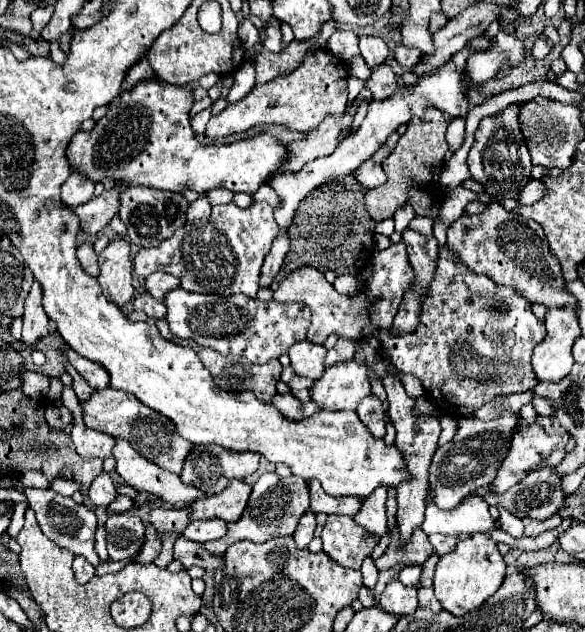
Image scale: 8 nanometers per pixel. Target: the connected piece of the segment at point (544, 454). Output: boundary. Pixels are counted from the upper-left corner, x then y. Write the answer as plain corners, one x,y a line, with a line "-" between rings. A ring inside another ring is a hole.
539,417
531,427
527,427
527,423
521,419
519,429
515,429
513,435
513,443
511,443
511,453
507,455
507,459
503,461
493,485
495,493
503,493
507,491
511,485
519,483
529,471
535,471
539,467
555,467
563,461
565,457
565,449
563,449
563,437
569,437
569,433
553,419
553,417

